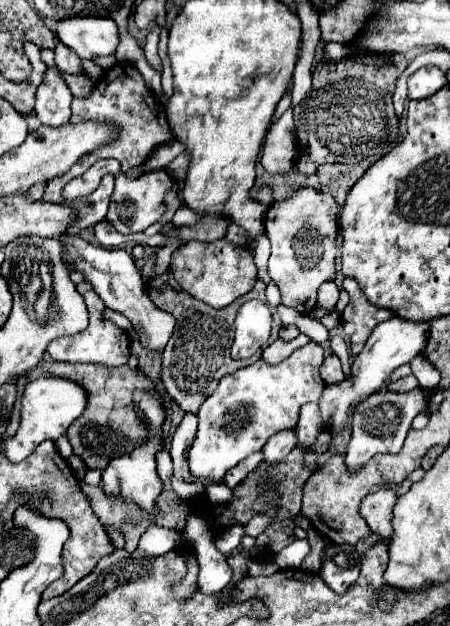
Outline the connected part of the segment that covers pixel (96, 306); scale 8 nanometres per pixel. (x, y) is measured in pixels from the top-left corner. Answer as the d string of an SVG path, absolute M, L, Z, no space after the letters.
M82 282L76 286L76 290L84 296L88 312L90 312L90 324L82 334L76 336L66 336L66 338L56 338L54 342L50 342L48 346L48 354L52 356L52 360L56 362L82 362L82 364L102 364L102 366L124 366L130 358L130 338L128 332L118 328L114 322L106 322L104 318L104 302L100 300L100 296L92 290L92 286L88 282Z

